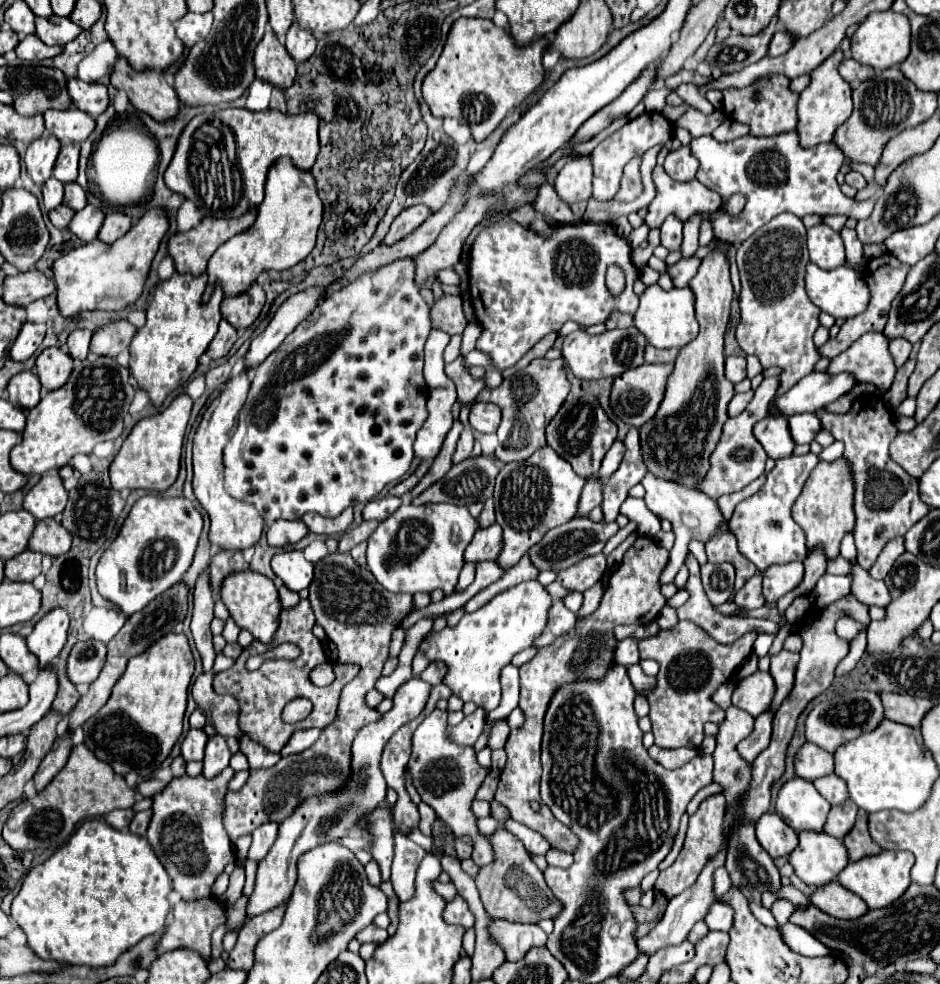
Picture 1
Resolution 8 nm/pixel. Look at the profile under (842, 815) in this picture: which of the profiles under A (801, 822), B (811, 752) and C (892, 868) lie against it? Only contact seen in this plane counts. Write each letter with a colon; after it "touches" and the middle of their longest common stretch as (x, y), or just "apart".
A: touches (826, 819)
B: apart
C: apart

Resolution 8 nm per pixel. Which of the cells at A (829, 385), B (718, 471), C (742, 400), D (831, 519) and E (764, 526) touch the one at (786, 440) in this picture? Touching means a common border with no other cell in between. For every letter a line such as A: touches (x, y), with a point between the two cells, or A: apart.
A: touches (780, 414)
B: touches (757, 438)
C: apart
D: apart
E: touches (783, 457)

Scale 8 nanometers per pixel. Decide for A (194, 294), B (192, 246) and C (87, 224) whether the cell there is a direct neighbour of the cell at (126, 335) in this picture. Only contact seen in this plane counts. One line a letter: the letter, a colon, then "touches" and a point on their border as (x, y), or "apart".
A: touches (131, 338)
B: apart
C: apart

